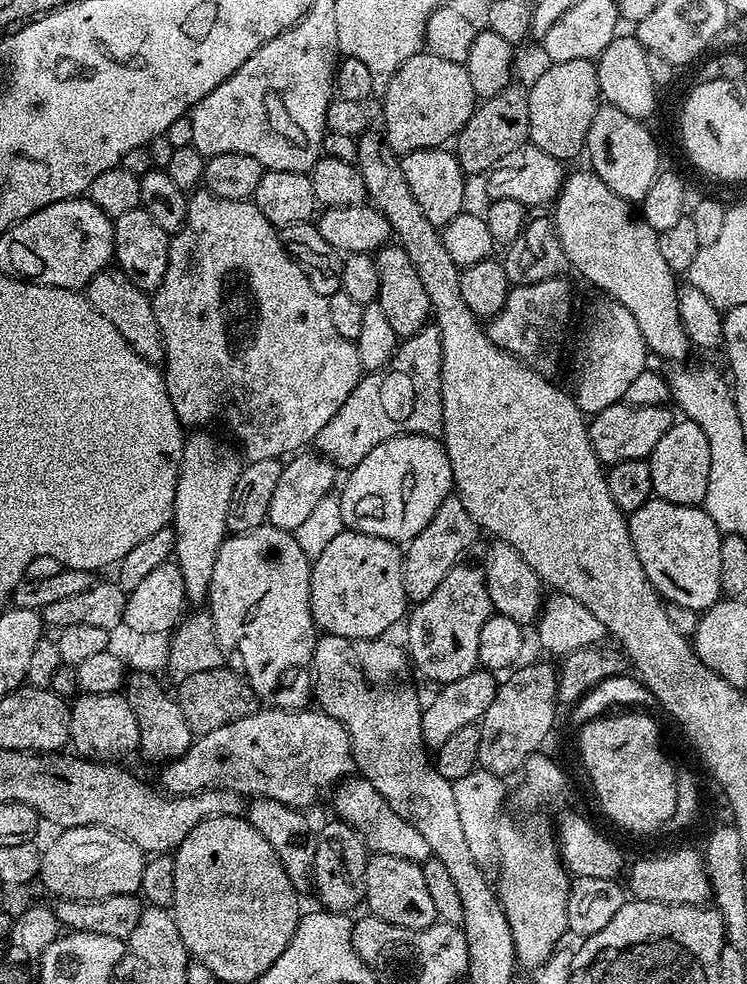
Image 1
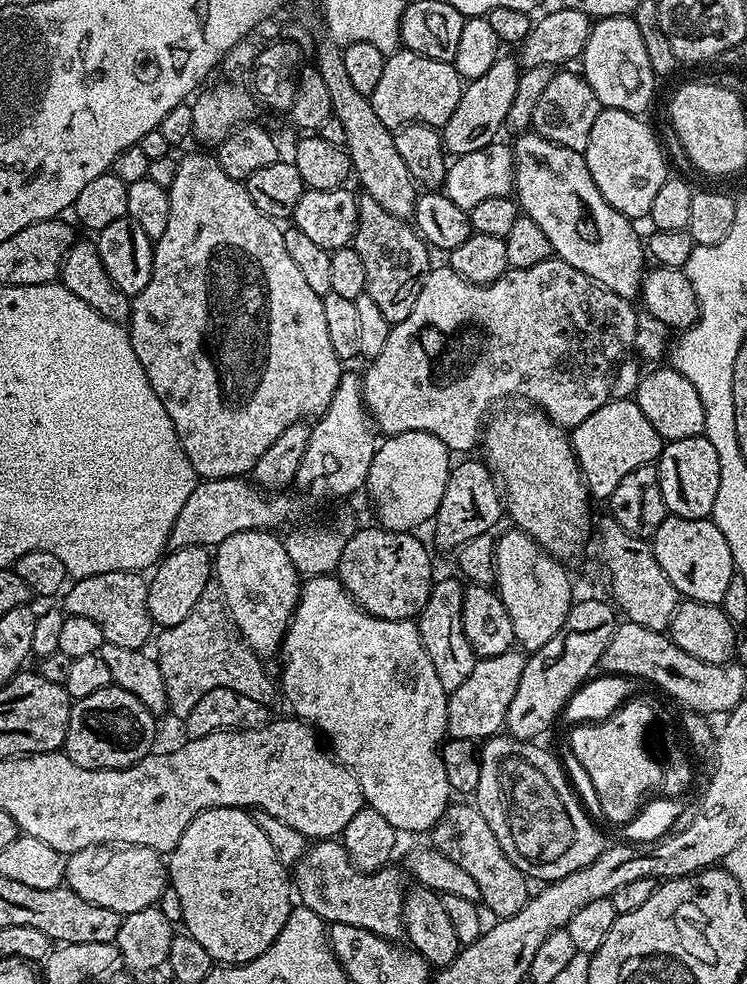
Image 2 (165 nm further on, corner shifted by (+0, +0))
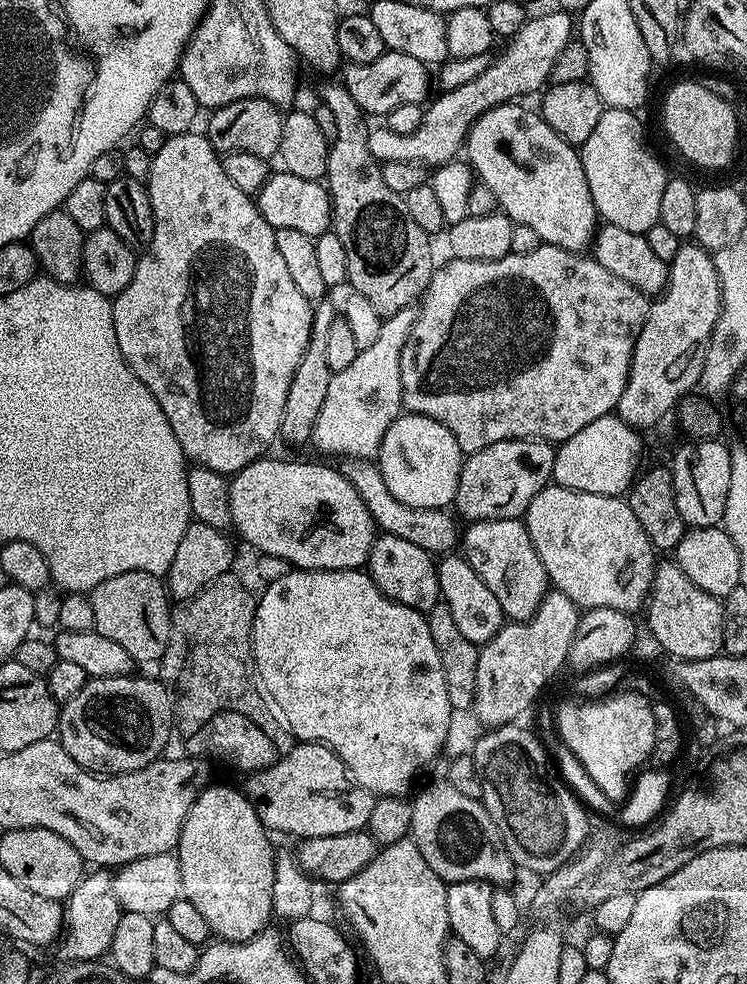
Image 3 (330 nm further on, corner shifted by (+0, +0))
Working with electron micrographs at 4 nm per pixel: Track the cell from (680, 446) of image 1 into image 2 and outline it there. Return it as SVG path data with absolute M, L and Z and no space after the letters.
M704 435L667 441L661 447L658 467L662 498L671 515L691 520L706 520L711 517L714 510L714 498L718 494L718 453L714 451L714 446L710 446L710 442Z

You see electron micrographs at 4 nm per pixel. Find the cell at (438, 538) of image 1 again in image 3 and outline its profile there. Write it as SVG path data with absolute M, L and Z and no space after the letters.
M503 440L494 442L482 450L471 453L460 465L458 490L454 501L455 515L465 516L465 521L477 520L514 520L523 517L530 506L534 494L541 492L552 480L556 448L546 440Z

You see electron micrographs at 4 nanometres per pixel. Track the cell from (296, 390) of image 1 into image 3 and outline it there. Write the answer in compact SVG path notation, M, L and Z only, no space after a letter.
M193 130L167 137L162 150L152 153L152 165L146 187L154 218L154 234L147 248L139 253L134 278L130 278L130 286L126 286L126 290L122 290L112 300L114 334L118 350L132 373L147 386L150 394L154 394L158 406L162 406L162 414L166 414L170 430L174 430L174 438L178 438L185 457L201 468L235 474L248 464L261 459L267 453L264 451L267 450L268 443L272 439L275 441L280 435L280 419L282 406L286 406L286 390L290 390L290 378L294 378L294 370L298 370L298 362L302 362L302 354L306 354L306 346L310 342L314 304L313 301L302 298L298 286L294 286L294 281L290 279L284 260L278 255L276 229L268 225L266 218L262 218L257 201L238 190L234 182L230 182L223 159L203 131Z

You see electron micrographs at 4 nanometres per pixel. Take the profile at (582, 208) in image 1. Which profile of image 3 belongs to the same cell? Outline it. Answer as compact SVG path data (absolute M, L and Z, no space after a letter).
M523 103L500 104L483 112L472 124L466 141L466 160L479 183L494 190L499 211L513 222L531 226L538 238L571 252L583 253L591 245L598 227L596 207L586 186L586 170L582 170L579 151L554 134L539 111L523 108Z

